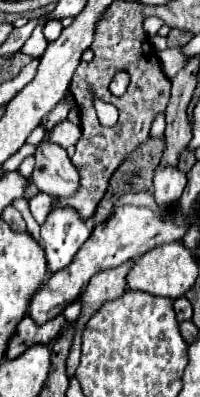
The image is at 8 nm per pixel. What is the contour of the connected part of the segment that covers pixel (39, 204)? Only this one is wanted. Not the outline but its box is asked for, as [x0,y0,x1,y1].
[30,194,52,226]

